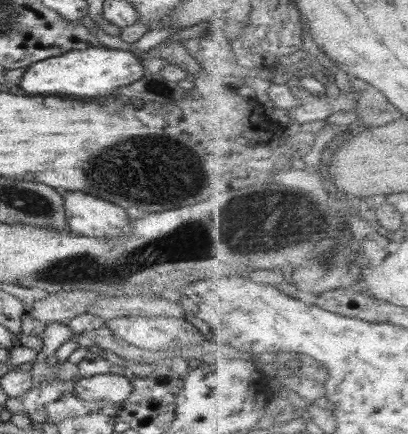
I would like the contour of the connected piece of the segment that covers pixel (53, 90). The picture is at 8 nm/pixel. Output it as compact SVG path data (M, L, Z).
M105 46L87 50L72 50L62 55L31 63L17 83L30 95L60 95L60 97L108 97L110 91L134 83L145 73L145 66L138 57L138 52L117 50Z

